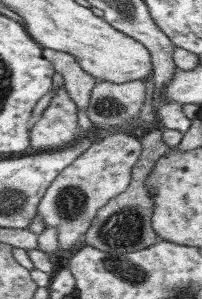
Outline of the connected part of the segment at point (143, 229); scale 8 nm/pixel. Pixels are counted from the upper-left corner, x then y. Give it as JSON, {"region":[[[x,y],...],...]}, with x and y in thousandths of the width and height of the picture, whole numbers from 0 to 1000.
{"region":[[[782,425],[718,435],[698,458],[698,485],[708,485],[708,505],[688,538],[658,559],[644,629],[505,692],[500,709],[465,732],[465,749],[421,786],[416,806],[431,823],[475,826],[515,843],[624,849],[728,833],[797,803],[757,753],[762,652],[733,625],[733,602],[743,579],[762,575],[767,552],[797,525],[822,518],[837,495],[807,475],[807,445]]]}

